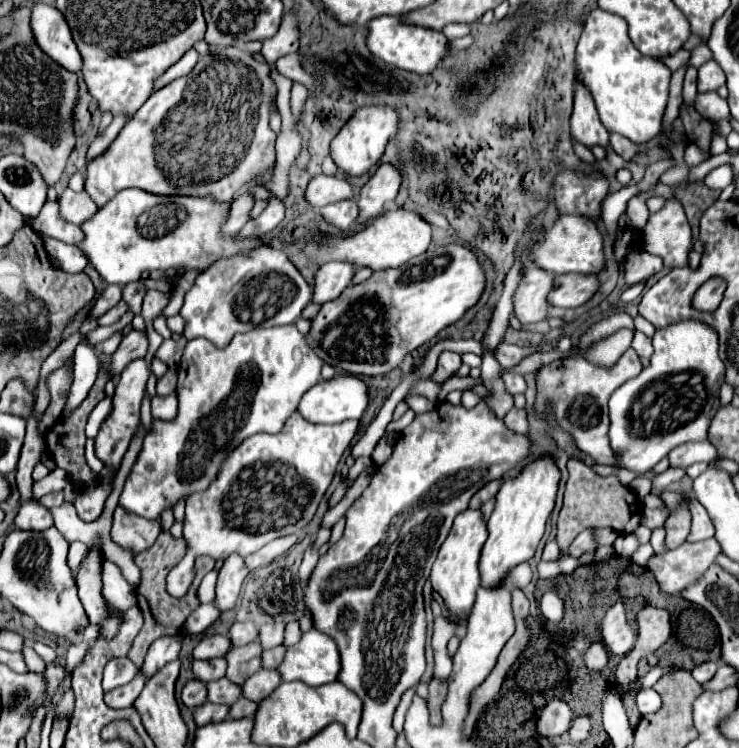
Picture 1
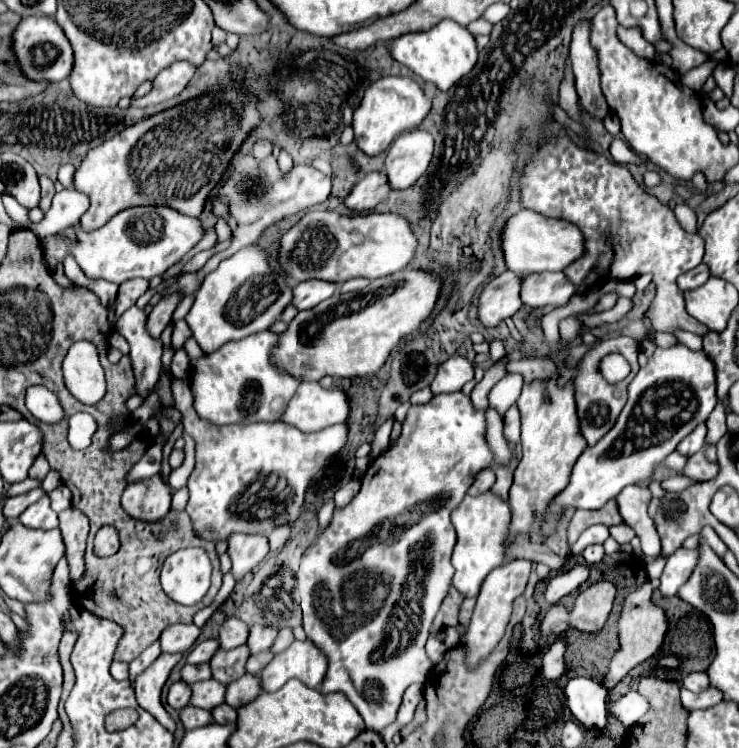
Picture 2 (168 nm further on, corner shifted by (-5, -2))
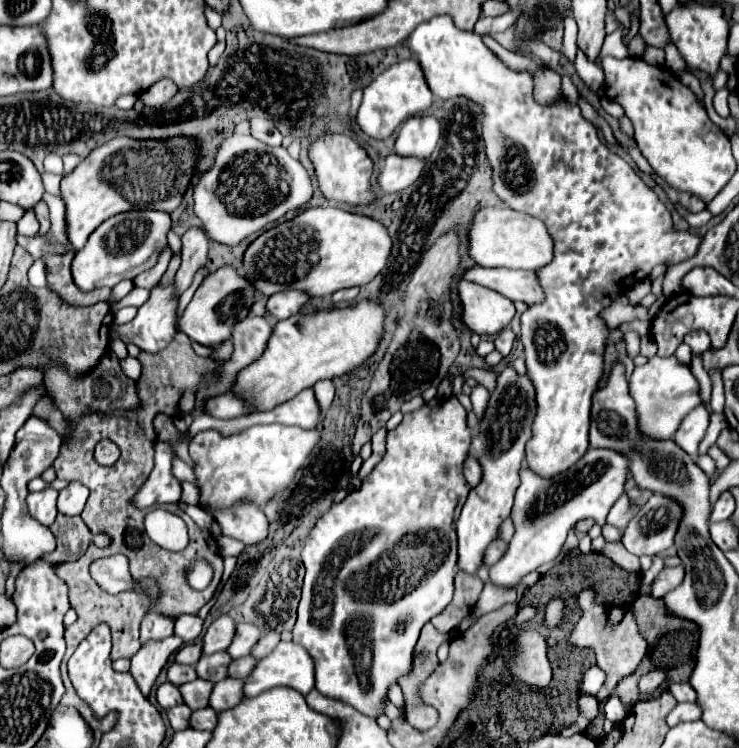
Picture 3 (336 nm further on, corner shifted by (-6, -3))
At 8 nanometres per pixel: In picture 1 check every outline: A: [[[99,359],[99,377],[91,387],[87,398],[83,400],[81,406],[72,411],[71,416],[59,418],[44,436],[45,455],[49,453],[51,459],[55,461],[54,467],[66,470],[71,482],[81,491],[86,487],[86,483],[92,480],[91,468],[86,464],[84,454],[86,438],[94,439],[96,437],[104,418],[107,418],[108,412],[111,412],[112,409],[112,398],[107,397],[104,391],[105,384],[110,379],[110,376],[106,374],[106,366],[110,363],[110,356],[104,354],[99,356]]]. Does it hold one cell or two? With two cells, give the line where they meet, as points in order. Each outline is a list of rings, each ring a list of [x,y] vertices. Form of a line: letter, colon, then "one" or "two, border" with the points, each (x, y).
A: two, border (105, 395), (87, 417), (84, 429), (86, 437)

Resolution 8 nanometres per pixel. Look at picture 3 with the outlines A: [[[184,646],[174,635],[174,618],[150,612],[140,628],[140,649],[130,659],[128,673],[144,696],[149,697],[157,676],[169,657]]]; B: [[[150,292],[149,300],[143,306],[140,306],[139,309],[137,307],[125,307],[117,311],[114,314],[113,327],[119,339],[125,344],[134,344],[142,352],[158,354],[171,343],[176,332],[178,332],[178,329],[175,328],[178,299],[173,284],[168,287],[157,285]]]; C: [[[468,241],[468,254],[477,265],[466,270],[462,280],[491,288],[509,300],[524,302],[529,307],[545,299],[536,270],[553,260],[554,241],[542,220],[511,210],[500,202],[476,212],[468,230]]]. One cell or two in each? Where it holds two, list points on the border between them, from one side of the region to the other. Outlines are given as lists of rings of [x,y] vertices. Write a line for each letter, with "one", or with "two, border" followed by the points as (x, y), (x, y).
A: two, border (173, 635), (169, 635), (165, 639), (149, 640), (140, 645)
B: two, border (138, 309), (132, 319), (114, 325)
C: two, border (477, 265), (506, 267), (535, 271)

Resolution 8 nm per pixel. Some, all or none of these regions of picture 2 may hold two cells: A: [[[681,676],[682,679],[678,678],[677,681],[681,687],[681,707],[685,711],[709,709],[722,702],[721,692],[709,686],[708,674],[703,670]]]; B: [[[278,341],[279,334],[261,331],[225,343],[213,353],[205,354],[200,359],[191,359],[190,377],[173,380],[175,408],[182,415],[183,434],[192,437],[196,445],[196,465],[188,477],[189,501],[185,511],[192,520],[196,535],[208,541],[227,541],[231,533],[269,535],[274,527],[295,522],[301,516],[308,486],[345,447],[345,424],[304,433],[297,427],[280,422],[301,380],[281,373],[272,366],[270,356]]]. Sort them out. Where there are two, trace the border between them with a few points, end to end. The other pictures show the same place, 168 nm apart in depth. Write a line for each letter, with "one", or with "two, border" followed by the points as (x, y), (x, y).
A: two, border (709, 686), (695, 693), (681, 688)
B: two, border (190, 377), (191, 406), (201, 417), (217, 425), (236, 422), (279, 421)

